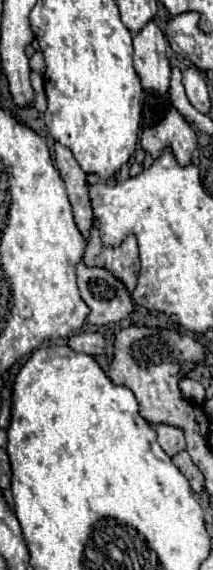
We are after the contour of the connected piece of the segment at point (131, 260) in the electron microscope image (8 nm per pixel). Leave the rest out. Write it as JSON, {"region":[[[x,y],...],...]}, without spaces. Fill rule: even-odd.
{"region":[[[98,222],[94,224],[94,230],[88,238],[82,260],[86,266],[102,266],[110,270],[116,278],[120,278],[126,284],[128,290],[134,288],[140,272],[136,236],[134,234],[126,236],[126,240],[120,246],[104,246]]]}

